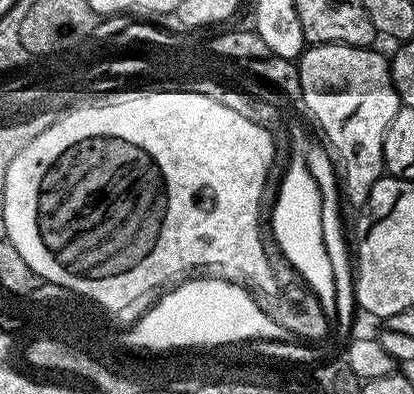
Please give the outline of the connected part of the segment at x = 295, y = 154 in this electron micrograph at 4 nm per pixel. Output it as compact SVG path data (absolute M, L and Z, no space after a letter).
M301 126L287 130L290 138L290 162L273 207L273 233L284 256L295 271L307 282L307 286L319 298L323 310L329 317L335 317L335 274L331 274L331 262L322 238L322 196L318 183L311 177L306 164L309 138Z

